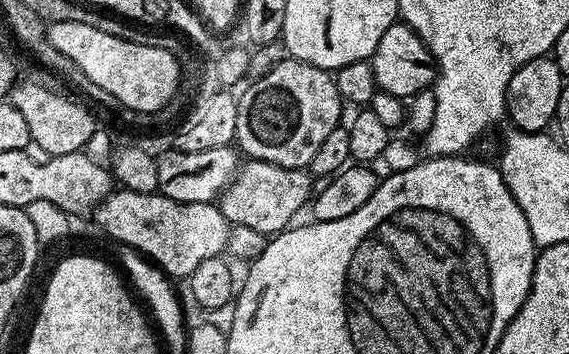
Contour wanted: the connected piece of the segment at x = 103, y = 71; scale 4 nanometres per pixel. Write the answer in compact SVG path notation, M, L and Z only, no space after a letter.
M54 22L46 29L48 41L72 59L86 73L91 83L108 91L121 106L138 114L163 109L177 96L182 66L170 51L154 44L130 42L115 35L106 35L98 27L80 22Z

